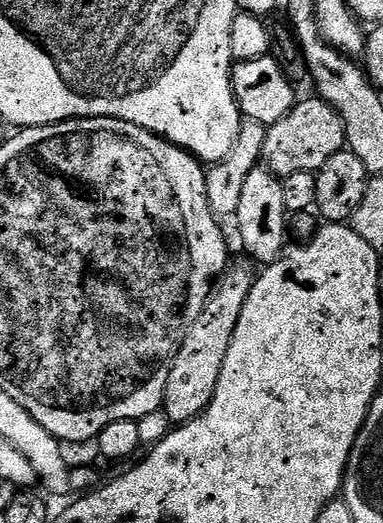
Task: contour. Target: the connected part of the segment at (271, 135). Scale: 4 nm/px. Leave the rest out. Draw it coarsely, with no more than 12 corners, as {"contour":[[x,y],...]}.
{"contour":[[318,96],[267,127],[262,161],[281,180],[315,174],[347,137]]}

